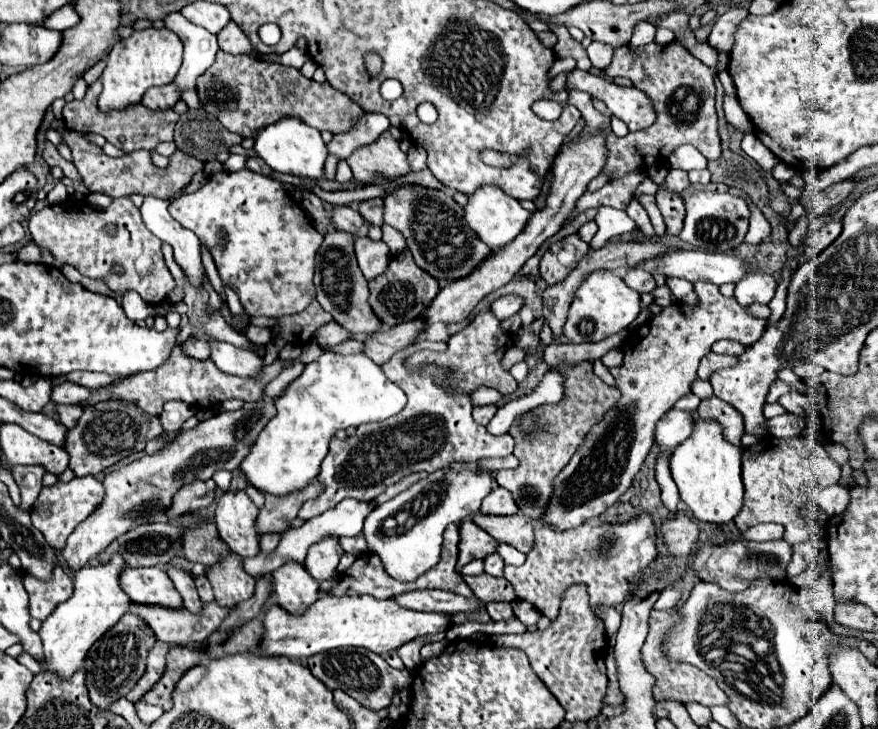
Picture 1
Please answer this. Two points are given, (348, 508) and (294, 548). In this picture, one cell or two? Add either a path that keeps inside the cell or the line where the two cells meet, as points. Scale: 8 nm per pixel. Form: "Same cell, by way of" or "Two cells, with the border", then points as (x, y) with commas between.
Same cell, by way of (325, 525)

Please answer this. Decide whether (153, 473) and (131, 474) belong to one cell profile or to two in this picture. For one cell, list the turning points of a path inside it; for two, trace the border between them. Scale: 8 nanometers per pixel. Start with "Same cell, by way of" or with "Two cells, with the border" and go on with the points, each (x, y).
Same cell, by way of (142, 471)

